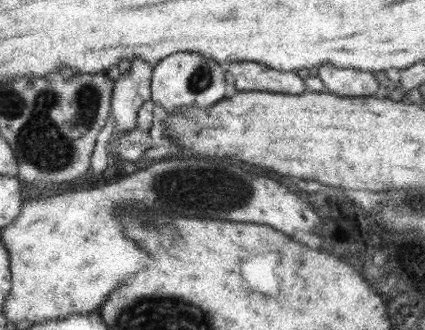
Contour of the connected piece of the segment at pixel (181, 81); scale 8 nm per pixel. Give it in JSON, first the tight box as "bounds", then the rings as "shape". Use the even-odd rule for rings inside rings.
{"bounds":[151,52,230,113],"shape":[[[176,52],[165,56],[152,71],[151,99],[167,113],[180,108],[210,108],[230,93],[224,79],[225,70],[225,66],[200,56],[198,52]]]}

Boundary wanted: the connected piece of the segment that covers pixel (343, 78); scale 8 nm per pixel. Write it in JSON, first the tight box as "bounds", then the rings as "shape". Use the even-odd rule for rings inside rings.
{"bounds":[318,63,380,97],"shape":[[[330,63],[318,67],[318,77],[329,93],[343,97],[374,96],[380,87],[375,73],[354,68],[336,68]]]}

